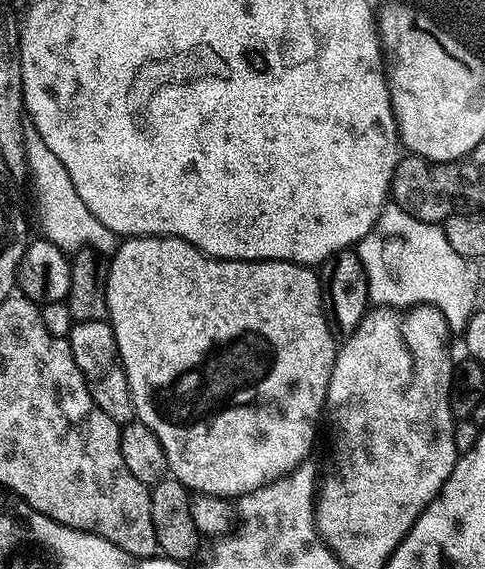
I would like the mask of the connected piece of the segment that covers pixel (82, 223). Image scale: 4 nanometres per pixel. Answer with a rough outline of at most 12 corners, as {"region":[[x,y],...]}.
{"region":[[24,125],[43,238],[65,253],[115,252],[70,173]]}

